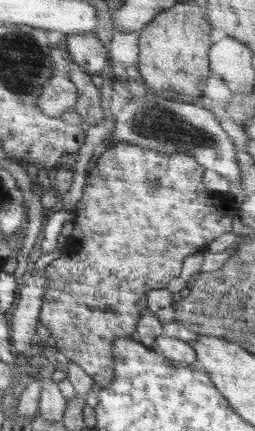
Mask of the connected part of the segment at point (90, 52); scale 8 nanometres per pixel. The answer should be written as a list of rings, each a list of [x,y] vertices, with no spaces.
[[[91,33],[65,36],[62,48],[72,57],[72,62],[91,76],[106,68],[111,58],[99,38]]]

